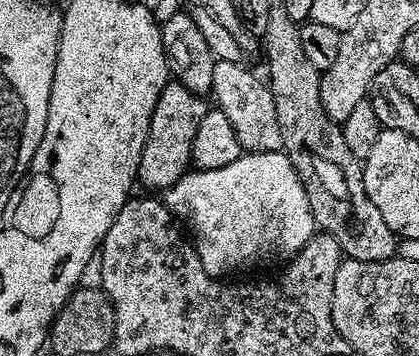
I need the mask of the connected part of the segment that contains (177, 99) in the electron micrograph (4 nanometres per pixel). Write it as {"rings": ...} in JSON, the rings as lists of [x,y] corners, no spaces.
{"rings":[[[175,81],[167,82],[150,118],[148,137],[144,141],[138,166],[137,182],[141,186],[143,183],[150,190],[147,192],[165,193],[177,179],[191,170],[192,140],[196,138],[196,125],[200,125],[200,117],[204,117],[204,113],[208,110],[206,102],[203,96],[186,89],[184,85]]]}

